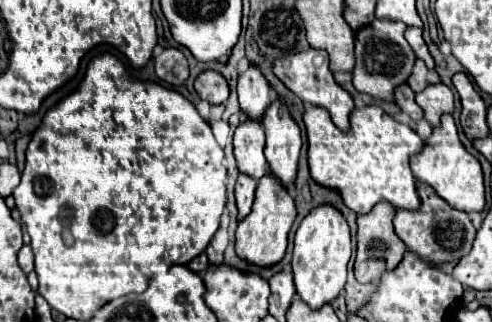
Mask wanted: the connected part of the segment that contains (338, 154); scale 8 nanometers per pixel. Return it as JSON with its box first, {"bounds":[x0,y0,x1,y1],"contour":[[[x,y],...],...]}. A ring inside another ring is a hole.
{"bounds":[304,106,424,214],"contour":[[[308,106],[304,124],[308,132],[308,164],[312,178],[318,184],[338,188],[350,210],[368,214],[378,202],[390,202],[394,208],[402,210],[420,208],[416,178],[410,172],[408,160],[420,154],[424,142],[410,126],[390,118],[378,106],[356,108],[350,114],[348,132],[338,130],[324,108]]]}

